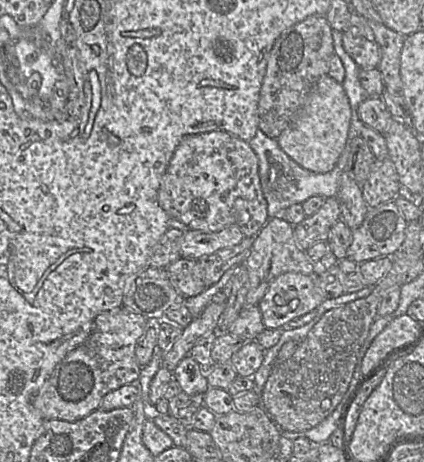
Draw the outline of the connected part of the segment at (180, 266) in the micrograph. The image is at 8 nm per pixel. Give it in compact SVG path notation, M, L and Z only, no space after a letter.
M180 258L166 268L170 281L185 298L196 296L206 289L200 260Z

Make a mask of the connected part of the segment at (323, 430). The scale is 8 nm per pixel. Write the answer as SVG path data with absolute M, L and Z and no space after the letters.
M368 373L361 374L358 382L356 383L353 391L351 392L347 400L343 398L343 400L335 408L335 410L330 415L328 415L323 421L321 421L318 425L301 432L282 431L282 436L292 441L298 437L306 437L309 440L311 440L314 444L328 442L331 434L337 429L337 427L342 429L343 417L350 403L350 400L367 374Z

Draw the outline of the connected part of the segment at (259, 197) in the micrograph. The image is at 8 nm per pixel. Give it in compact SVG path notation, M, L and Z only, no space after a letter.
M225 131L182 139L163 175L158 203L170 218L183 222L191 230L206 233L237 225L245 237L255 237L270 219L256 153L248 142Z

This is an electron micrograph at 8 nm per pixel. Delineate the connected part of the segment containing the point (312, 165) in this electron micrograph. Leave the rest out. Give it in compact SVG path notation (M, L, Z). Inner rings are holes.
M325 75L310 91L293 121L276 139L281 149L301 167L317 173L329 172L344 150L351 117L350 102L342 84Z

